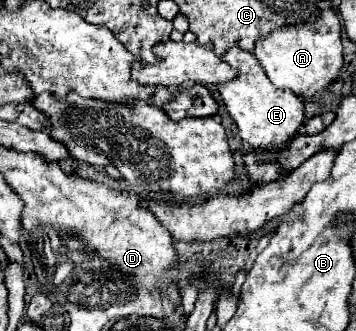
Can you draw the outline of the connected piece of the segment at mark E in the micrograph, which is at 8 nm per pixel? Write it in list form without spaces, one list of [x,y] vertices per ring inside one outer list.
[[[234,46],[220,56],[224,62],[228,62],[232,68],[238,70],[238,76],[234,80],[228,80],[224,84],[216,84],[222,102],[226,104],[228,114],[238,126],[238,134],[244,142],[248,142],[252,148],[262,150],[278,150],[284,148],[286,142],[298,134],[298,128],[304,122],[304,104],[292,90],[280,90],[276,88],[266,72],[260,68],[260,62],[250,52]]]

